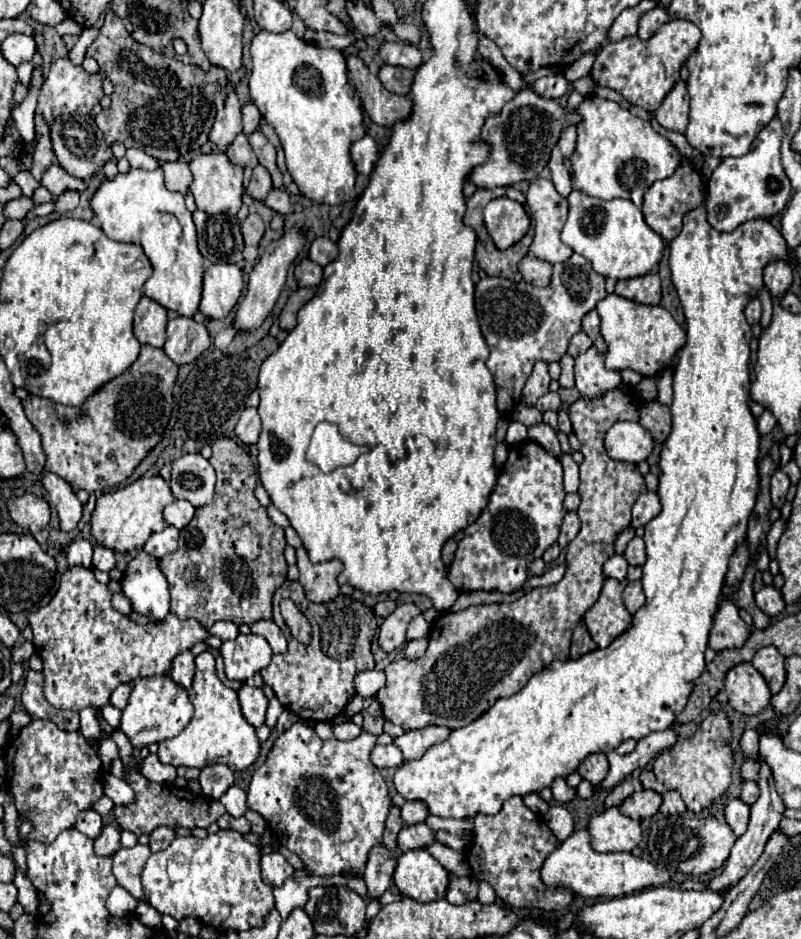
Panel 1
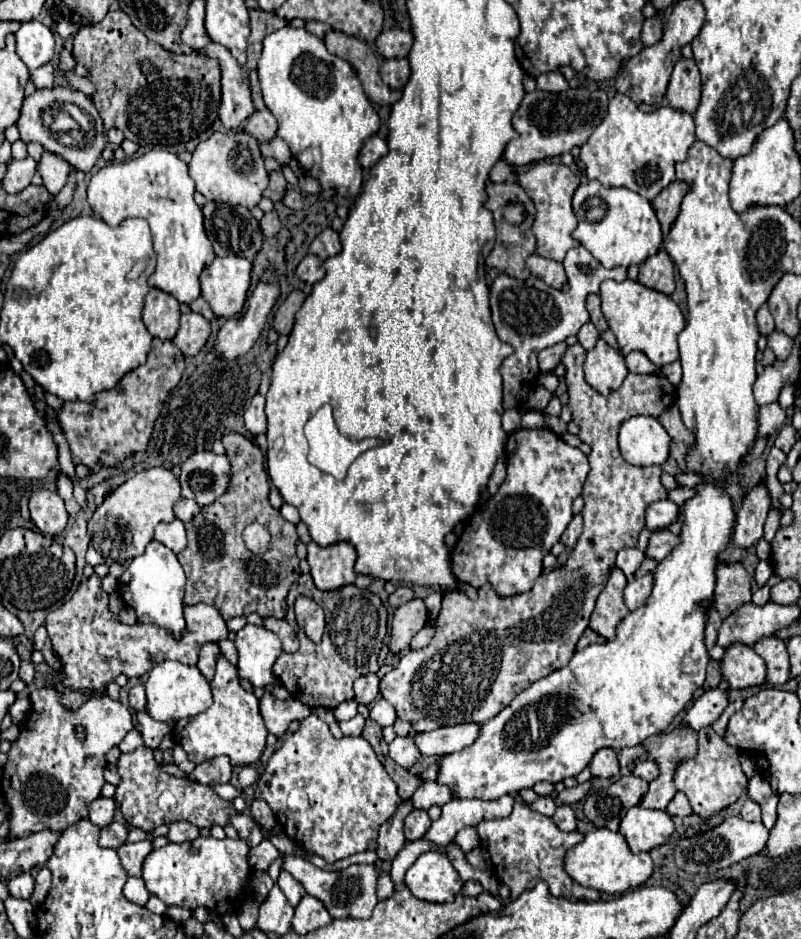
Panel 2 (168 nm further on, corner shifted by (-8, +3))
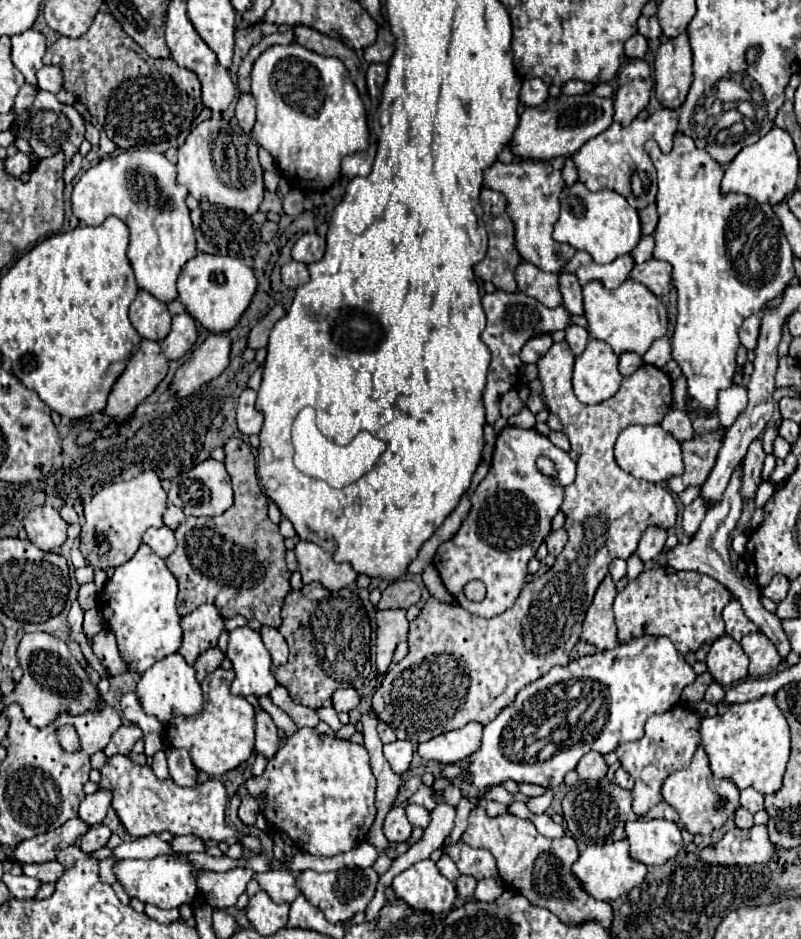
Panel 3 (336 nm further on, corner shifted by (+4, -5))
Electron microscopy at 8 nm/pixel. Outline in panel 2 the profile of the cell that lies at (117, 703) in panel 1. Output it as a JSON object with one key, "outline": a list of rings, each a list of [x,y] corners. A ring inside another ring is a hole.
{"outline":[[[136,683],[130,689],[130,707],[134,711],[146,711],[146,693],[144,693],[144,685]]]}

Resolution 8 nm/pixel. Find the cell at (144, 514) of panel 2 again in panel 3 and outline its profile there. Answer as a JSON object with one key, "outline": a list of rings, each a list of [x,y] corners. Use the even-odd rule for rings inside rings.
{"outline":[[[144,471],[136,479],[104,485],[88,507],[84,507],[86,523],[80,533],[80,551],[84,559],[98,569],[114,569],[130,561],[142,543],[142,535],[150,527],[162,527],[162,515],[168,497],[154,471]]]}

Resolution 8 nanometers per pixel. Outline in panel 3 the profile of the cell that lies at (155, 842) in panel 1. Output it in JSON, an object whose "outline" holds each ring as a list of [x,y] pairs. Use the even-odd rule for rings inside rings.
{"outline":[[[176,835],[168,845],[176,853],[202,853],[204,851],[204,843],[196,835]]]}

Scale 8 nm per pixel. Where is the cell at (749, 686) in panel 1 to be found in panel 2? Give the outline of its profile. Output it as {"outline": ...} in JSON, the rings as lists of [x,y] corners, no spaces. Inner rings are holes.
{"outline":[[[732,643],[722,661],[722,677],[730,683],[732,689],[744,689],[760,685],[766,681],[766,663],[764,659],[744,643]]]}

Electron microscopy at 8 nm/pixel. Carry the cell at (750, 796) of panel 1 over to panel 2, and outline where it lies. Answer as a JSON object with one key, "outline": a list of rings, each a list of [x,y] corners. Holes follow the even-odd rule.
{"outline":[[[754,775],[748,783],[748,797],[756,803],[766,803],[770,797],[774,795],[774,789],[770,787],[770,783],[762,777],[762,775]]]}

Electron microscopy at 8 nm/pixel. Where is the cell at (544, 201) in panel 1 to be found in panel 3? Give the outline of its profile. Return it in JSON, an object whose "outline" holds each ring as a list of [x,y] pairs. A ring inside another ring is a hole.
{"outline":[[[514,161],[510,165],[494,163],[484,171],[484,185],[500,191],[508,201],[508,215],[516,229],[516,249],[520,257],[542,271],[558,273],[560,267],[574,255],[574,247],[566,243],[556,243],[552,239],[552,229],[560,217],[558,197],[566,187],[562,173],[552,169],[548,161]]]}

